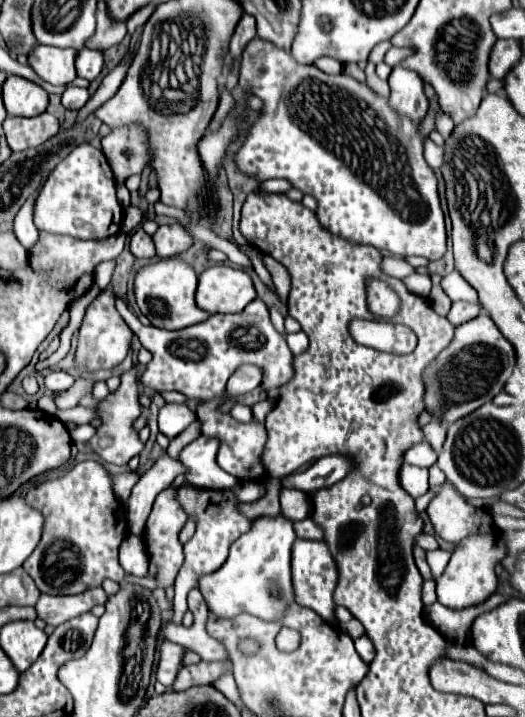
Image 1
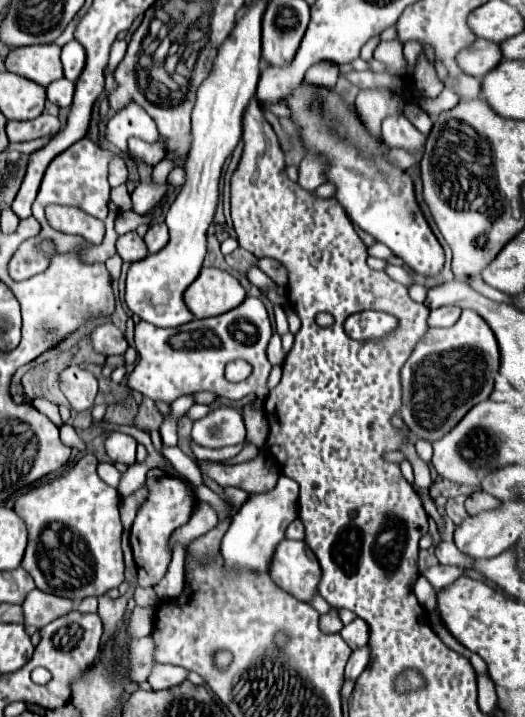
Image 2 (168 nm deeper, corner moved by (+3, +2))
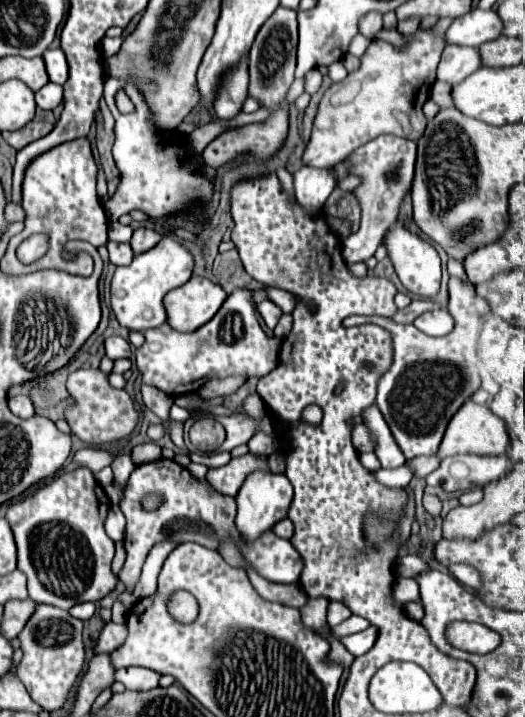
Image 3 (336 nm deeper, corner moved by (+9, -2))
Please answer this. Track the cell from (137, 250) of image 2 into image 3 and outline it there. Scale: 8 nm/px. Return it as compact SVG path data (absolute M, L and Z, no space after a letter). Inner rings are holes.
M108 242L108 252L110 252L110 262L114 266L128 266L134 258L134 252L128 244L120 242Z

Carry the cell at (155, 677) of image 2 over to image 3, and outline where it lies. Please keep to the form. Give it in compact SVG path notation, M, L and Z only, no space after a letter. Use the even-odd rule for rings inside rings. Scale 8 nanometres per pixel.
M142 666L116 670L116 680L120 680L128 690L136 690L136 692L152 690L160 686L160 674Z

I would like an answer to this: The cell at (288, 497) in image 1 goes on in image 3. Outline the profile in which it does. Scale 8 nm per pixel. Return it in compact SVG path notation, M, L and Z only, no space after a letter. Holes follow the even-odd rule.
M246 454L240 458L232 458L226 466L222 468L212 468L206 474L206 480L212 484L214 490L226 496L236 496L238 490L242 488L242 482L248 478L250 472L264 470L268 472L268 456L258 456L258 454Z

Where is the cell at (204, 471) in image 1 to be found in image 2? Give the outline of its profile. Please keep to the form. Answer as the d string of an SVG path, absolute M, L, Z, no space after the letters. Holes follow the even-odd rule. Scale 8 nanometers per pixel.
M220 406L196 420L192 426L191 438L206 448L222 448L242 444L246 440L244 418L238 410Z

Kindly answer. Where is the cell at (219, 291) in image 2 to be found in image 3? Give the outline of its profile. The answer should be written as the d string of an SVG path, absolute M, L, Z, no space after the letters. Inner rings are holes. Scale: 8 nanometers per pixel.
M192 276L190 282L166 294L164 306L168 312L168 324L178 332L192 332L212 320L226 298L228 294L220 284Z

